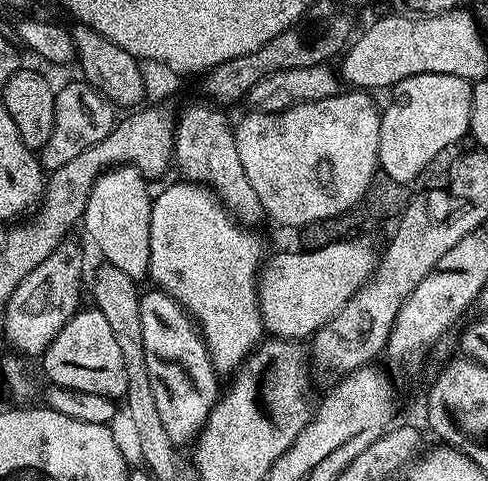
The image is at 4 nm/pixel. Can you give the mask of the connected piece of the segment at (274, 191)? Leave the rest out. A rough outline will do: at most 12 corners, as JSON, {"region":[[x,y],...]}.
{"region":[[347,89],[234,124],[263,214],[360,206],[380,108]]}

